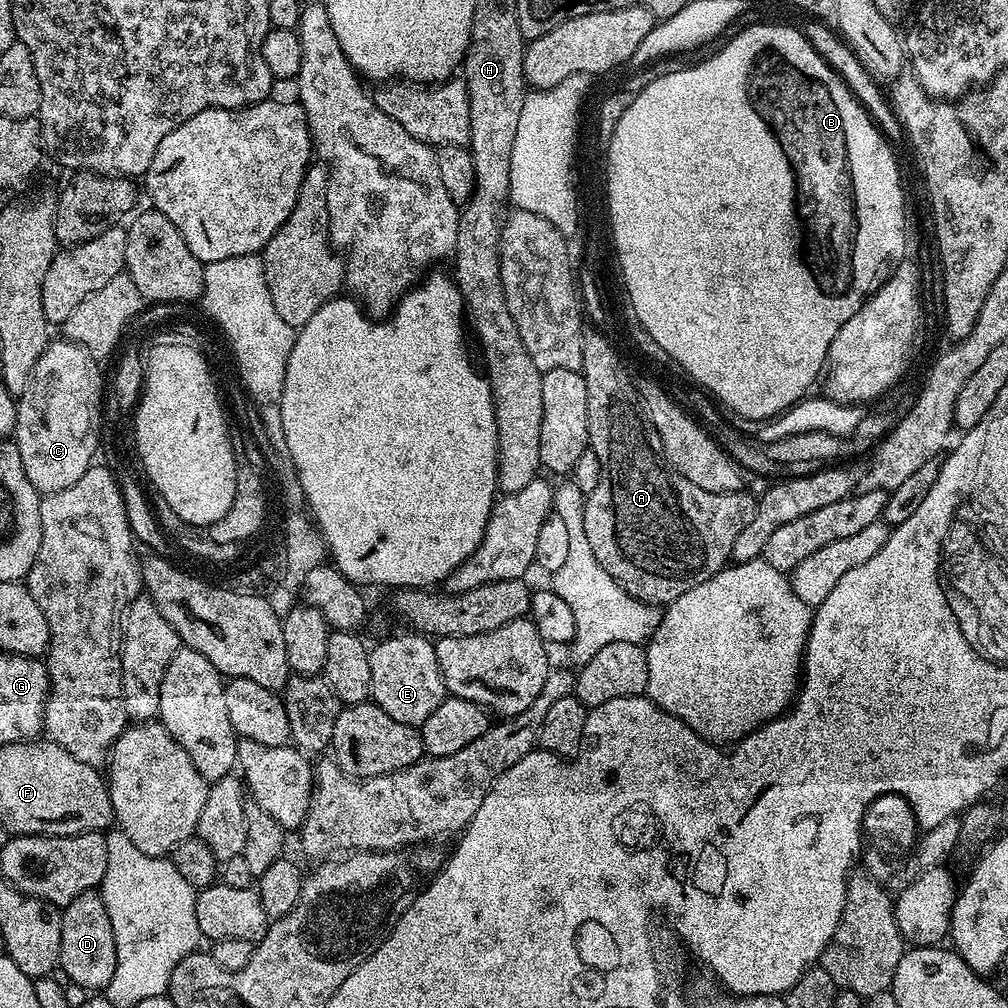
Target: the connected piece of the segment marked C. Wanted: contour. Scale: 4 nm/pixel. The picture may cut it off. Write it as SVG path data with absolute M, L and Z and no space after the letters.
M67 338L53 339L42 350L42 358L34 362L34 370L28 379L23 394L18 397L16 409L18 422L14 433L14 443L18 446L18 454L22 454L22 466L26 470L26 478L41 494L66 490L66 486L74 486L86 470L93 467L96 447L102 444L102 409L106 404L106 376L100 373L97 357L88 348L75 344Z

